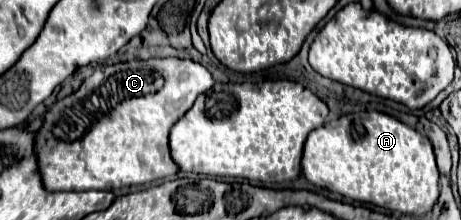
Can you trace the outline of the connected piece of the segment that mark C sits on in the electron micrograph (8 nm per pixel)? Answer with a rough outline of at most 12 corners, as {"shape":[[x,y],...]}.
{"shape":[[191,59],[97,69],[35,133],[47,191],[175,175]]}

